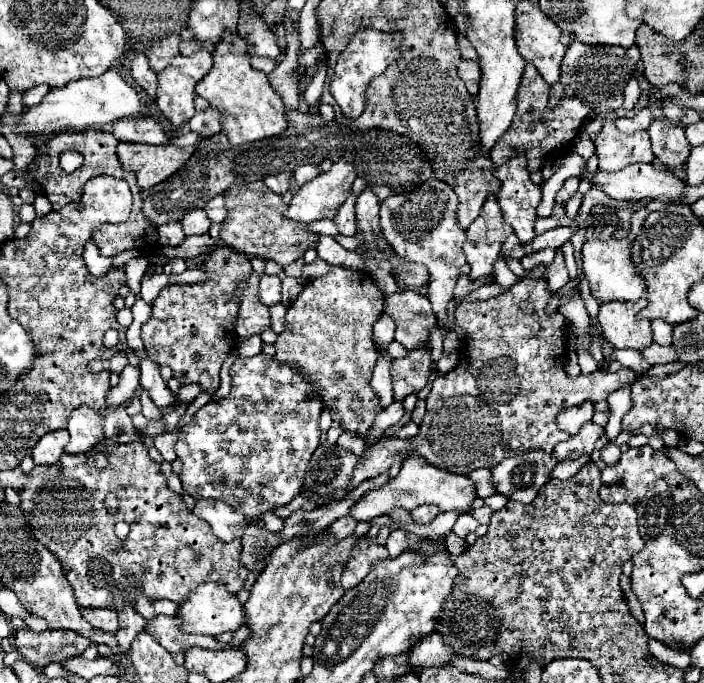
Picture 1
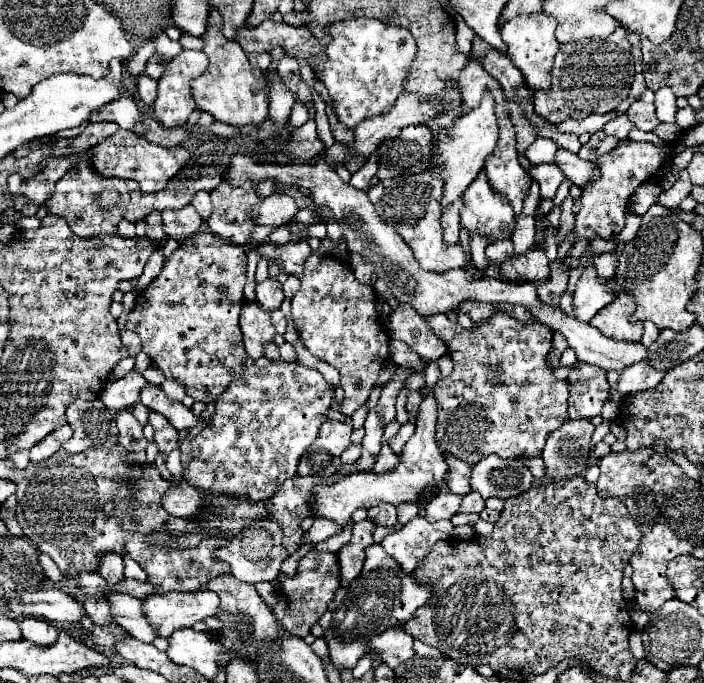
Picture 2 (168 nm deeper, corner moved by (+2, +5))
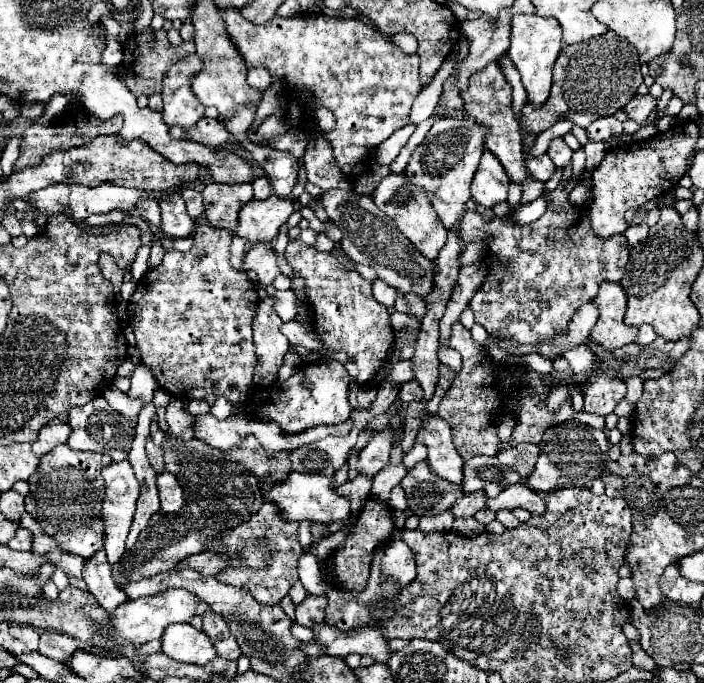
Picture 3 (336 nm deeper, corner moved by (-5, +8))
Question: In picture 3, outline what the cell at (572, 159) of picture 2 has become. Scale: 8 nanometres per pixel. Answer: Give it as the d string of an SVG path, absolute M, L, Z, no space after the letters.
M555 138L547 150L547 156L553 160L557 168L565 168L567 164L571 164L573 150L563 142L563 138Z

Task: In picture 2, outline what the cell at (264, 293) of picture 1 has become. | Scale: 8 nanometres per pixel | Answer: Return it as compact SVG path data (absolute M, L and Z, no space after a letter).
M266 279L264 283L258 283L256 285L256 301L266 313L280 309L280 303L284 301L282 283L278 279Z

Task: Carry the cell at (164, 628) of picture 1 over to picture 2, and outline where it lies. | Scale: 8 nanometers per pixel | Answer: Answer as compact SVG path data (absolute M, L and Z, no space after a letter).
M110 593L106 597L108 605L110 605L110 613L112 619L124 627L132 637L136 637L138 641L144 643L152 643L158 635L152 633L148 621L142 617L142 601L134 599L130 595L124 593Z

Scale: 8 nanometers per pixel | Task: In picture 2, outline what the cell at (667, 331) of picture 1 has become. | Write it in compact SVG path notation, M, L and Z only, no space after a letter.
M644 321L644 335L642 335L642 345L644 347L648 347L648 345L652 345L654 341L656 341L656 337L660 335L660 331L656 329L656 325L654 323L650 323L650 321Z

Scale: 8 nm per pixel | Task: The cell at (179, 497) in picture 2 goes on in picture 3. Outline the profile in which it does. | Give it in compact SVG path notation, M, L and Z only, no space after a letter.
M163 472L163 474L157 476L157 490L159 490L161 510L163 512L177 512L177 510L181 510L183 490L181 490L177 478L171 472Z

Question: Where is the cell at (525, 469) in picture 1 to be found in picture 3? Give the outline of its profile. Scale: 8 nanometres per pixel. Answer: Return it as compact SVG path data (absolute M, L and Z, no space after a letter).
M475 456L463 466L463 492L485 492L487 498L495 498L511 484L519 484L523 478L509 466L499 464L495 456Z

